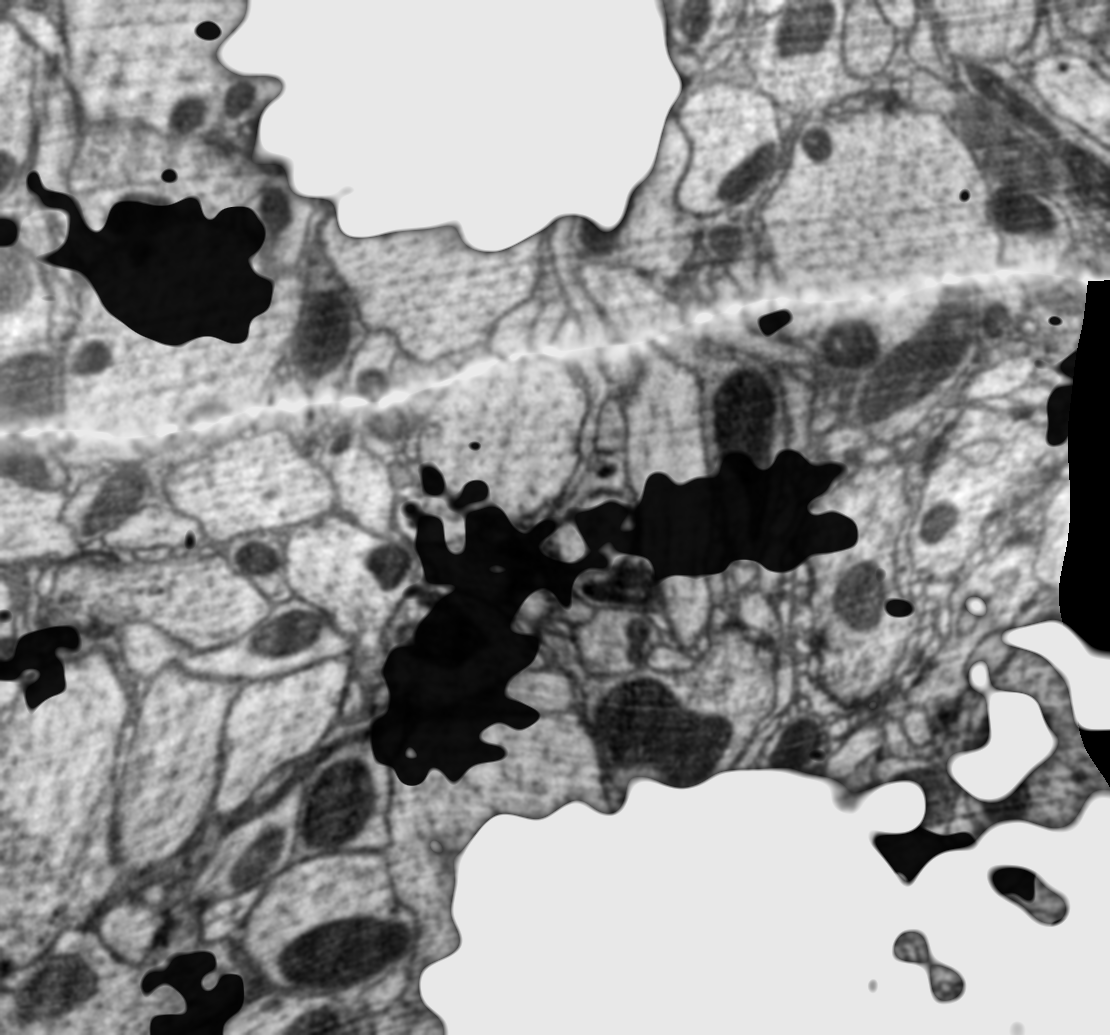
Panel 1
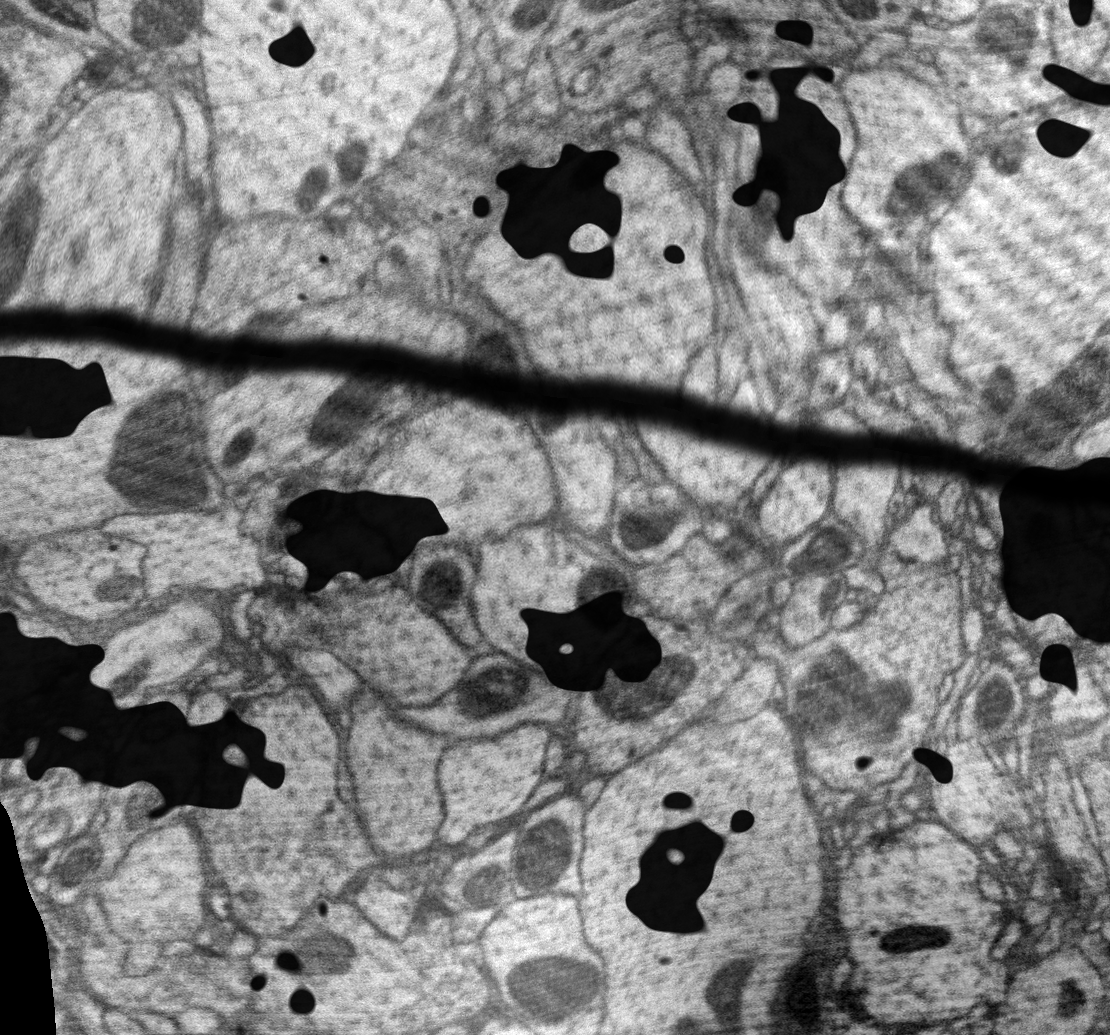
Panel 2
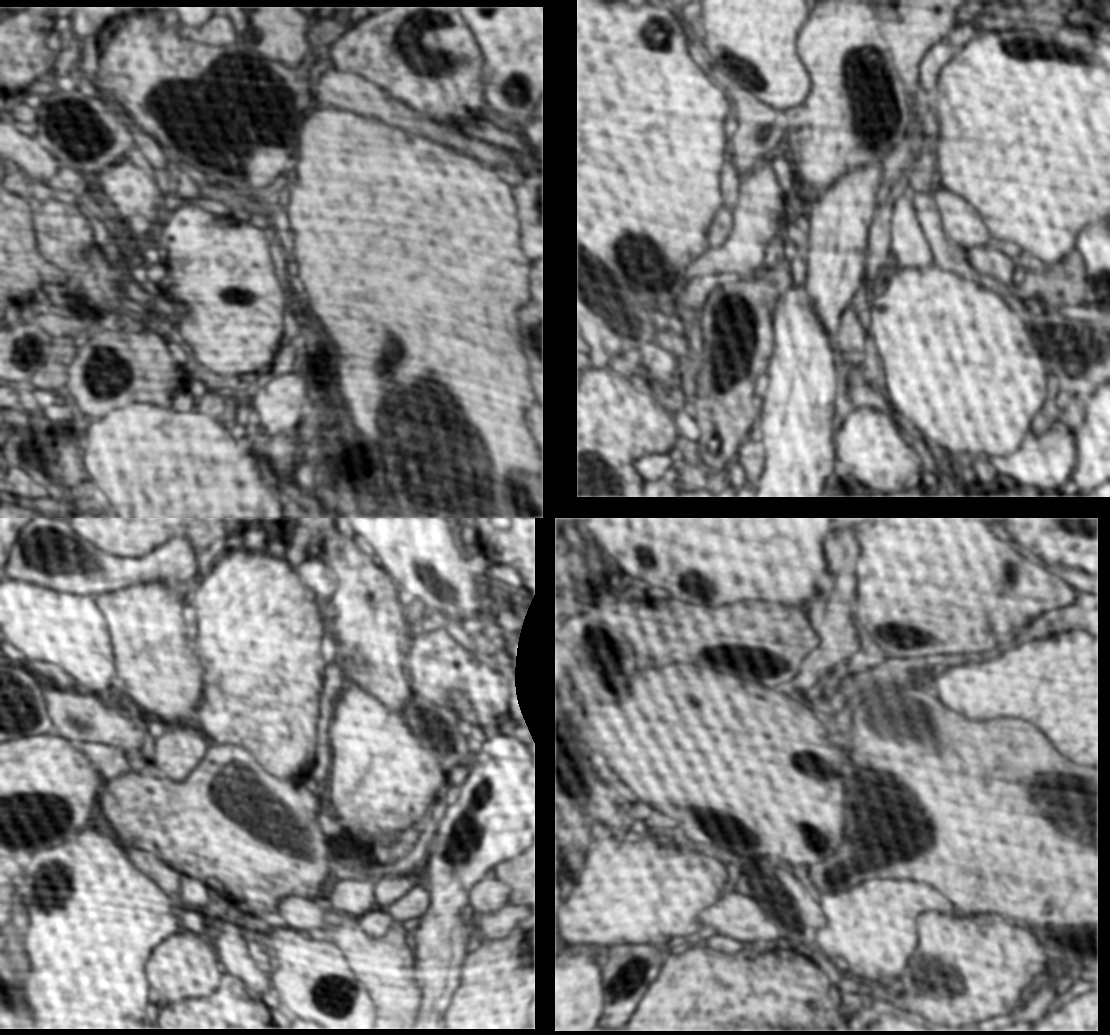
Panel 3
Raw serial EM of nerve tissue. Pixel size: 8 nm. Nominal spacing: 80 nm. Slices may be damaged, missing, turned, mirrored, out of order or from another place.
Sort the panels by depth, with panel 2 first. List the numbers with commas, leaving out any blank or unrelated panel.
2, 1, 3

